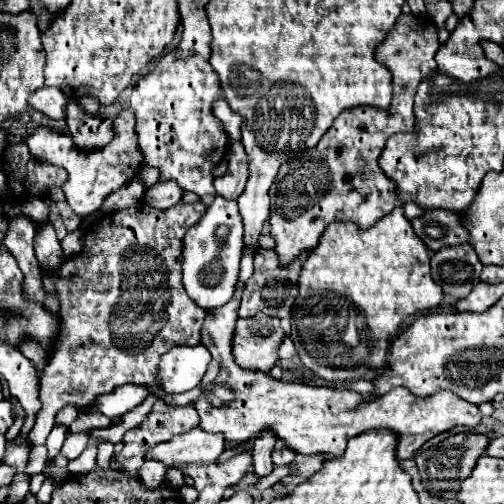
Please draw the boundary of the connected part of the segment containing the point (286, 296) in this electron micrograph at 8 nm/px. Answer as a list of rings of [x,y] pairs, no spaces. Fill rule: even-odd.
[[[258,250],[254,256],[254,274],[246,282],[246,290],[242,296],[238,316],[252,316],[256,312],[264,312],[264,314],[276,316],[276,318],[290,318],[292,304],[298,296],[298,272],[300,272],[302,260],[306,256],[308,256],[308,252],[304,252],[296,262],[292,262],[292,266],[282,268],[278,264],[278,254],[274,250]]]

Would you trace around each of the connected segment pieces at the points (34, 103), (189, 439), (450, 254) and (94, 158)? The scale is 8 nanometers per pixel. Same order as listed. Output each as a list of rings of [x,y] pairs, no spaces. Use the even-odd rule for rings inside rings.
[[[42,86],[32,94],[30,98],[30,108],[46,114],[52,120],[64,120],[64,106],[66,106],[66,96],[58,88]]]
[[[192,428],[168,442],[162,442],[144,454],[146,460],[158,460],[166,466],[178,466],[188,462],[216,462],[224,452],[224,438],[220,434],[208,434],[200,428]]]
[[[466,242],[460,246],[448,246],[432,254],[432,280],[436,284],[478,284],[482,264],[474,248]]]
[[[124,108],[114,118],[112,142],[102,150],[90,150],[90,152],[78,150],[76,144],[70,140],[70,136],[64,136],[60,132],[50,132],[46,126],[36,128],[34,134],[28,136],[26,144],[30,144],[30,152],[34,154],[34,158],[38,158],[40,162],[58,164],[68,172],[68,182],[64,182],[62,190],[70,208],[78,216],[86,217],[94,214],[102,206],[108,194],[116,192],[118,188],[122,188],[140,174],[144,166],[144,154],[140,150],[134,126],[136,126],[136,118],[132,114],[132,108]]]

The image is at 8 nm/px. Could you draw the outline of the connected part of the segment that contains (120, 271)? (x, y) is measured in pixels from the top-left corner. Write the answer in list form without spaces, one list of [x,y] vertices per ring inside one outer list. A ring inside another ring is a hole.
[[[202,202],[176,204],[164,212],[144,206],[132,206],[114,214],[114,222],[100,218],[98,229],[90,228],[80,254],[66,258],[55,271],[45,271],[42,277],[46,294],[60,300],[60,334],[56,338],[56,350],[48,358],[48,366],[40,376],[42,410],[30,432],[32,444],[44,444],[58,410],[64,406],[86,408],[102,394],[112,392],[122,384],[154,384],[160,356],[174,346],[200,344],[200,328],[206,318],[206,310],[196,306],[182,286],[182,238],[190,226],[194,226],[206,206]]]

